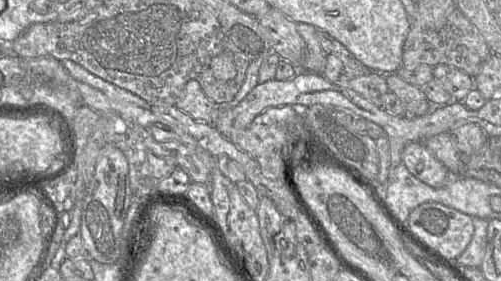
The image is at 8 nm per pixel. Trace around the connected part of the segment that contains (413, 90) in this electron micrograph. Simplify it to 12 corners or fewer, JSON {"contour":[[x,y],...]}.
{"contour":[[397,73],[385,75],[389,91],[409,112],[423,116],[440,107],[422,88]]}

